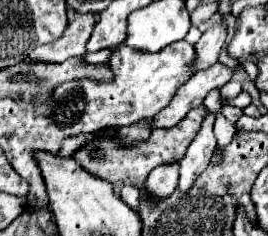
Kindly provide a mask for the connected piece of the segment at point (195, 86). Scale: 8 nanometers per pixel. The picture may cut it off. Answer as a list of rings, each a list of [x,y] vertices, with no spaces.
[[[220,62],[210,66],[210,70],[202,70],[202,72],[194,74],[188,82],[184,82],[174,92],[174,98],[170,100],[170,104],[152,118],[150,128],[154,130],[154,128],[172,128],[172,126],[176,126],[192,108],[202,104],[202,100],[206,98],[206,94],[212,88],[224,86],[230,80],[232,74],[234,74],[234,70],[220,64]]]

